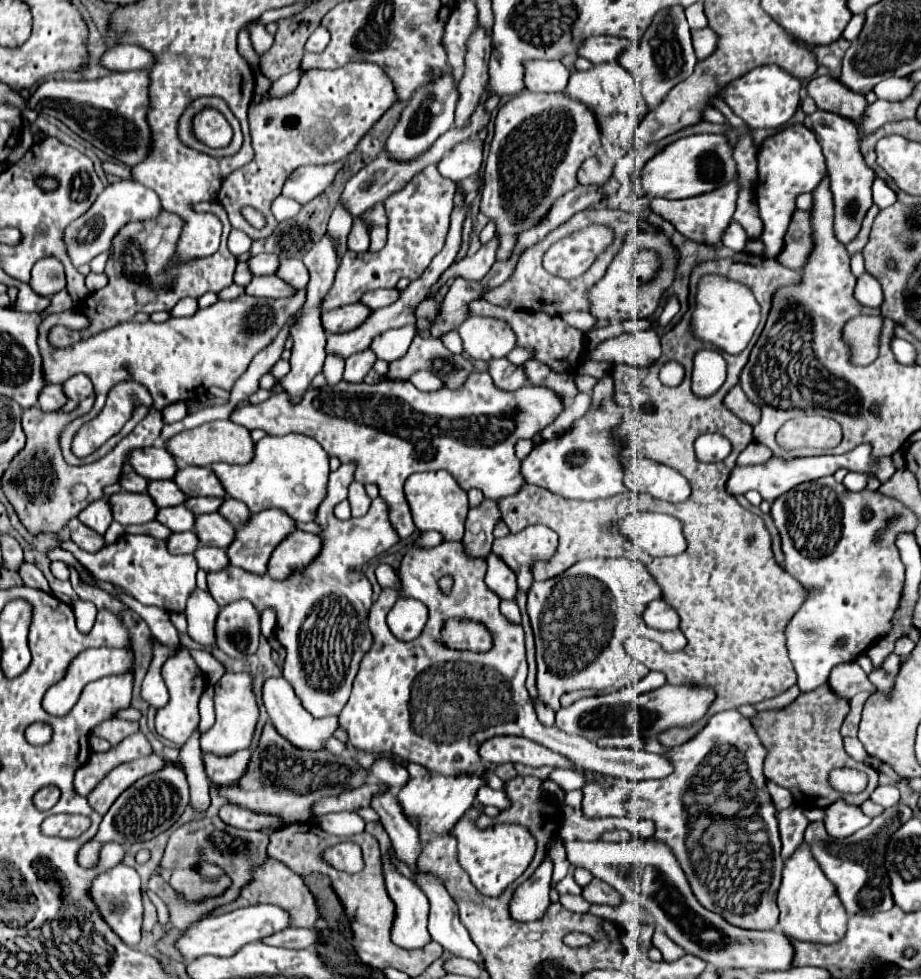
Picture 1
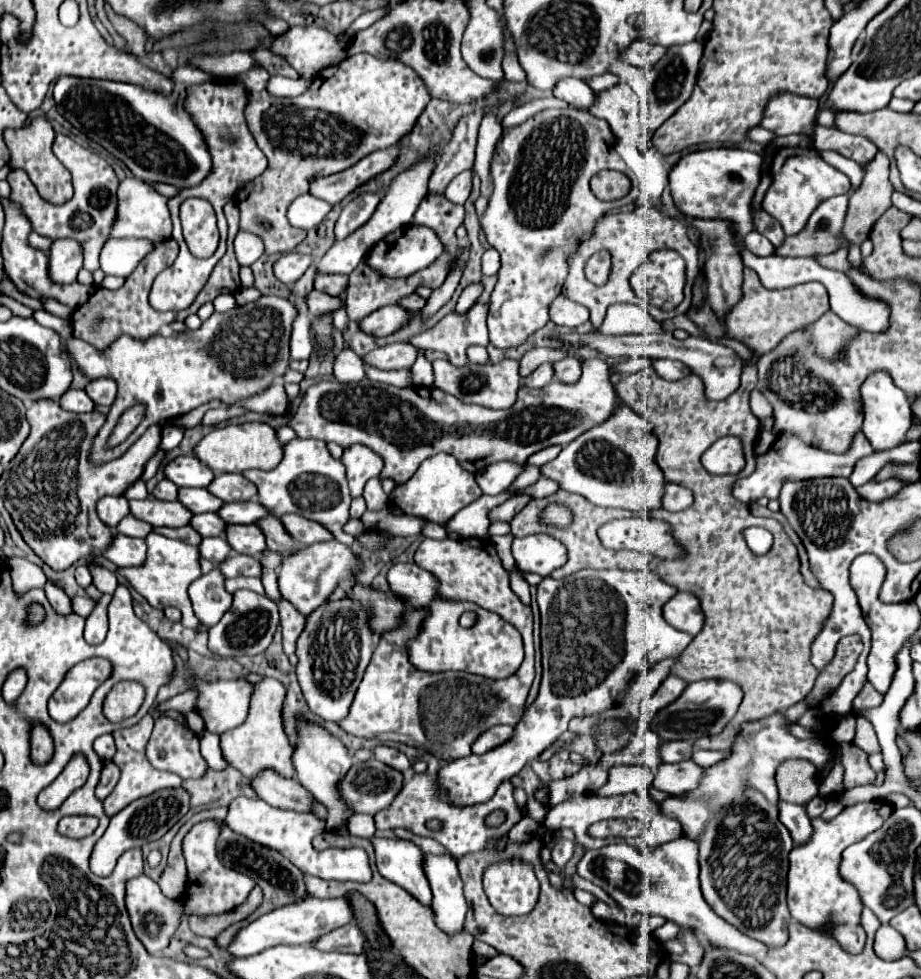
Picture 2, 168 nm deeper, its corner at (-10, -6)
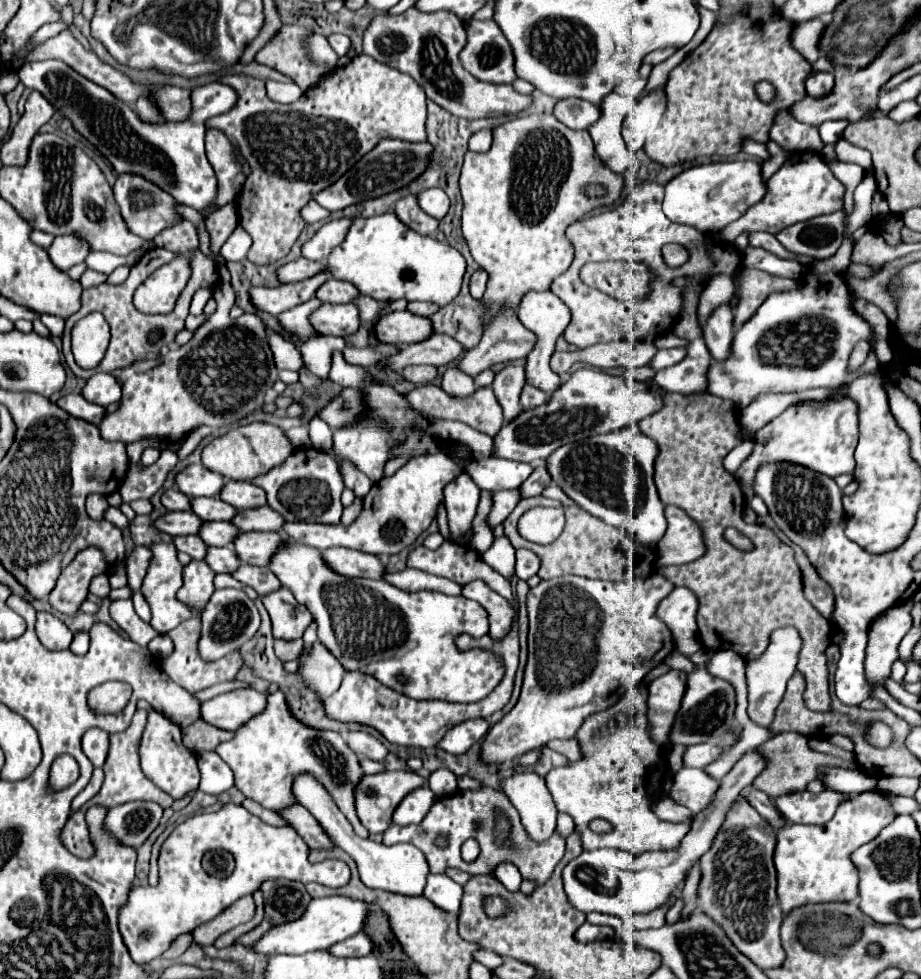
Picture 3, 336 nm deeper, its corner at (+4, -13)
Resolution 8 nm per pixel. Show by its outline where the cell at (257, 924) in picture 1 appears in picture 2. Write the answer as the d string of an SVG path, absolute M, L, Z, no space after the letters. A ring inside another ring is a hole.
M308 899L294 905L284 905L282 909L272 909L270 913L262 915L260 919L252 921L250 925L242 927L232 943L228 945L228 953L232 957L250 957L274 945L308 945L310 941L318 939L320 935L338 929L352 921L352 911L346 899Z

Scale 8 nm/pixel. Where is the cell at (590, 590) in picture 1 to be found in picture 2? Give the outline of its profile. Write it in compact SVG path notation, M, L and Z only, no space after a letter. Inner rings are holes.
M582 569L560 581L546 577L538 585L536 593L536 601L540 607L541 652L544 665L538 699L526 709L524 719L514 727L514 737L508 743L484 755L470 755L464 759L450 761L436 773L436 785L444 793L444 799L450 805L466 807L490 801L502 781L518 775L526 763L538 759L568 729L568 721L572 717L594 715L612 707L618 697L630 687L636 675L648 671L658 661L672 659L672 655L676 659L688 647L692 637L684 631L670 627L662 617L664 603L670 601L674 595L676 589L652 571Z

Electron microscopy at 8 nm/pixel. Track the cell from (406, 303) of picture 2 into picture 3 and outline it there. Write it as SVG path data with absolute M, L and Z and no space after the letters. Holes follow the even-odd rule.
M410 302L408 310L412 314L418 314L418 316L432 316L434 312L440 310L440 306L436 306L436 304L424 304L424 302Z

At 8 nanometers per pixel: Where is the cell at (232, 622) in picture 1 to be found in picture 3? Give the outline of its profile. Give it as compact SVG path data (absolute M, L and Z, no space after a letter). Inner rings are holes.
M222 588L212 594L212 600L208 600L208 608L202 612L202 638L200 638L200 656L204 660L218 660L226 656L232 650L238 650L244 642L248 642L256 628L260 626L260 614L254 606L254 602L236 588Z

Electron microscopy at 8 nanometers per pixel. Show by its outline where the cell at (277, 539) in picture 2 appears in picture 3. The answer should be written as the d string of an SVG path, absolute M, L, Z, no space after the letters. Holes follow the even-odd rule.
M294 542L278 550L270 562L270 570L310 610L318 626L320 644L344 664L346 672L374 676L380 684L414 700L448 702L482 700L502 676L502 666L492 654L478 648L458 652L454 644L460 632L472 638L488 634L488 614L474 600L426 590L406 592L386 580L346 578L324 564L322 550ZM400 672L408 676L408 684L396 680Z

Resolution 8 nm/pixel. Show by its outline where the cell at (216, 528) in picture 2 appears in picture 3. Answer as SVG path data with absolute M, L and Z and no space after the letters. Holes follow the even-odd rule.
M206 522L200 530L200 538L208 546L232 546L240 530L232 522Z

